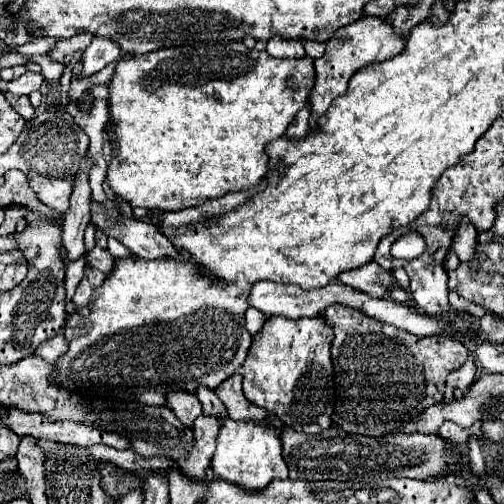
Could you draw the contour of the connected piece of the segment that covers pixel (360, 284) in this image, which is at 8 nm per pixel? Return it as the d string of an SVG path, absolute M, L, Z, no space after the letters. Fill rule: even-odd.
M368 262L366 266L342 272L338 276L338 280L342 280L342 284L346 284L354 290L360 290L372 298L384 298L388 294L388 290L392 290L392 286L396 284L394 274L384 270L376 262Z

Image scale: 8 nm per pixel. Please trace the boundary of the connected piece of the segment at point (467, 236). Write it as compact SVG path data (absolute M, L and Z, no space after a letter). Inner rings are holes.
M460 226L460 234L456 234L456 242L452 244L452 250L460 258L460 262L472 262L478 248L478 232L472 230L472 226Z

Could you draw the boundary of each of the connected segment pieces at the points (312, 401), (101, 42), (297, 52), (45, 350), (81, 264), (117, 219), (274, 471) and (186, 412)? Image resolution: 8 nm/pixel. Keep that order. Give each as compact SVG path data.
M322 314L312 318L284 318L272 316L264 322L260 332L252 336L252 344L248 348L248 356L242 364L244 370L244 394L252 404L274 412L286 426L300 430L300 432L322 432L332 426L332 410L336 402L336 388L334 388L334 366L330 348L334 342L332 326L326 322Z
M94 38L92 44L82 54L82 62L84 62L82 74L88 76L102 70L106 64L116 62L118 54L120 54L118 42L114 42L112 38Z
M274 34L266 46L266 52L272 56L280 56L280 58L292 58L292 56L302 56L304 48L298 40L290 40L284 38L282 34Z
M62 332L56 334L52 340L48 340L44 346L40 346L40 350L36 350L36 354L44 356L52 364L58 362L66 352L68 352L68 342L66 342L66 336Z
M81 257L78 260L71 261L67 258L63 259L65 265L65 289L66 289L66 302L72 300L76 288L84 276L85 258Z
M92 202L92 224L100 226L104 234L114 236L144 260L178 258L178 262L188 262L190 254L186 250L178 250L152 222L122 218L116 210L104 210L100 204Z
M270 414L270 420L260 422L226 418L216 440L216 452L212 456L214 474L252 490L264 488L272 478L288 478L288 466L282 456L282 430L284 426L274 414Z
M168 390L168 406L174 410L174 414L186 424L186 426L192 426L194 418L202 414L202 404L200 400L186 392L186 390Z

